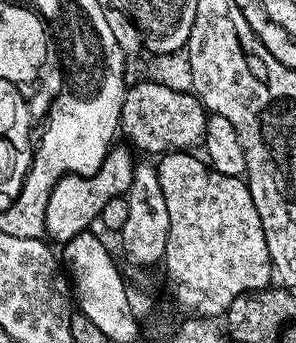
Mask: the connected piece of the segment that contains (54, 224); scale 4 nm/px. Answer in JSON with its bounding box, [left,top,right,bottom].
[44,144,136,243]

